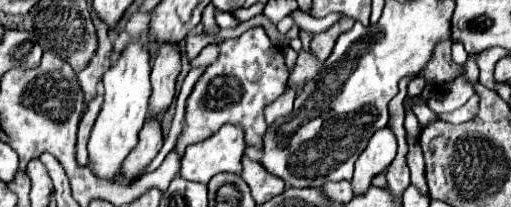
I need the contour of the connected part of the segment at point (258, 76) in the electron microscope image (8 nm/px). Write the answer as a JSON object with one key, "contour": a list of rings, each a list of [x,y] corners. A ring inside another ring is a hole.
{"contour":[[[262,26],[250,28],[238,38],[220,42],[220,56],[214,64],[206,68],[202,78],[196,82],[188,104],[186,104],[186,128],[178,138],[178,152],[182,156],[184,148],[198,144],[212,134],[216,134],[224,124],[238,124],[244,128],[246,144],[250,148],[264,148],[266,120],[264,108],[276,100],[288,82],[288,70],[284,64],[282,50],[270,42]]]}

